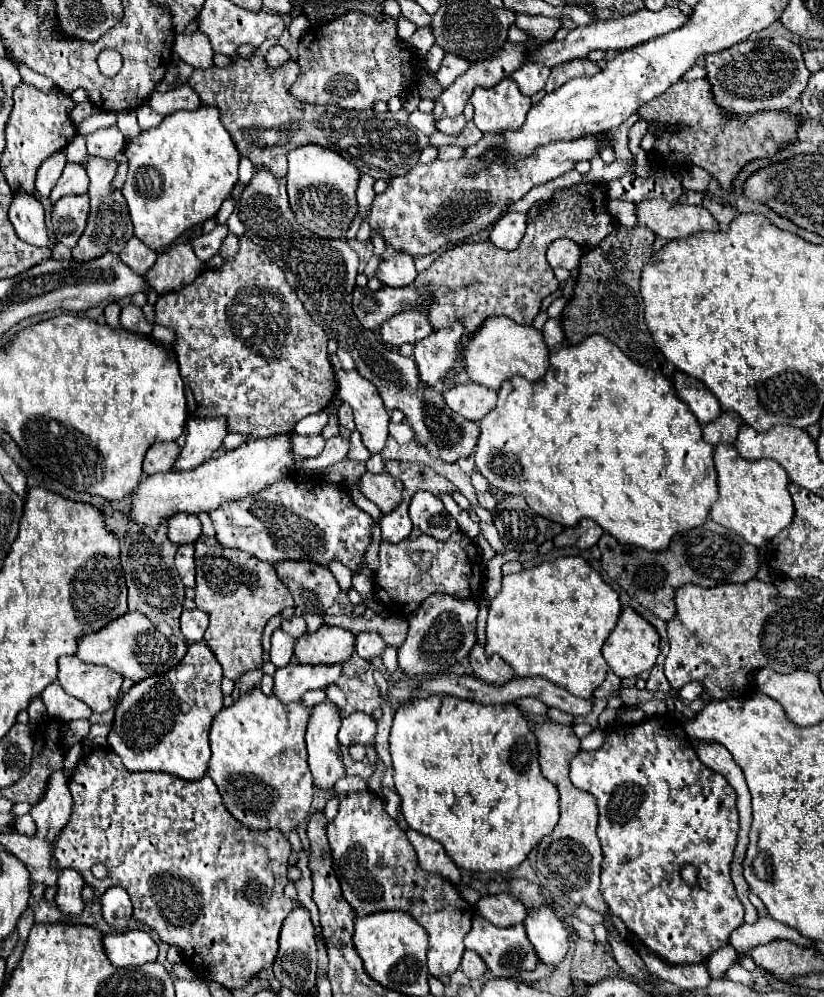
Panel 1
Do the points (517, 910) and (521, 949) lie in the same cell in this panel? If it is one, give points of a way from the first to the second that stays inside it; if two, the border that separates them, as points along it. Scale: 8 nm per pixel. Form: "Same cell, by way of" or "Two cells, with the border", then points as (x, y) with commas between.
Two cells, with the border (476, 914), (485, 919), (485, 921), (497, 925), (497, 927), (512, 927), (519, 923), (524, 924)

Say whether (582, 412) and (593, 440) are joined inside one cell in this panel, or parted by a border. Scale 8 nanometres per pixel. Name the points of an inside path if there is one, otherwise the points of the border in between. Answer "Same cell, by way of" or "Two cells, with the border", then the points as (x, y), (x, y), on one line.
Same cell, by way of (593, 426), (591, 436)

